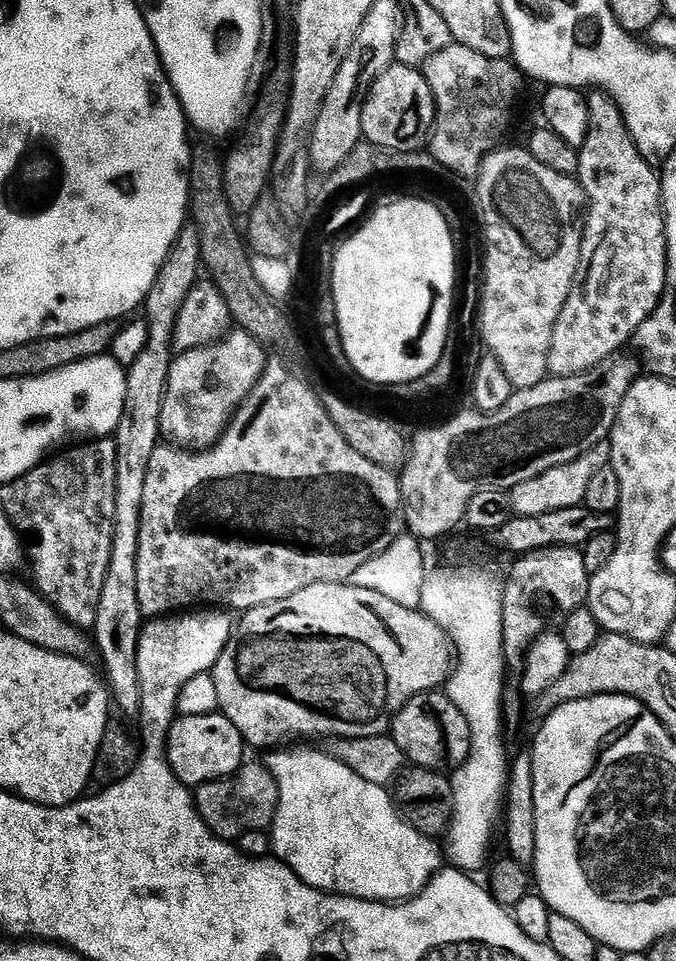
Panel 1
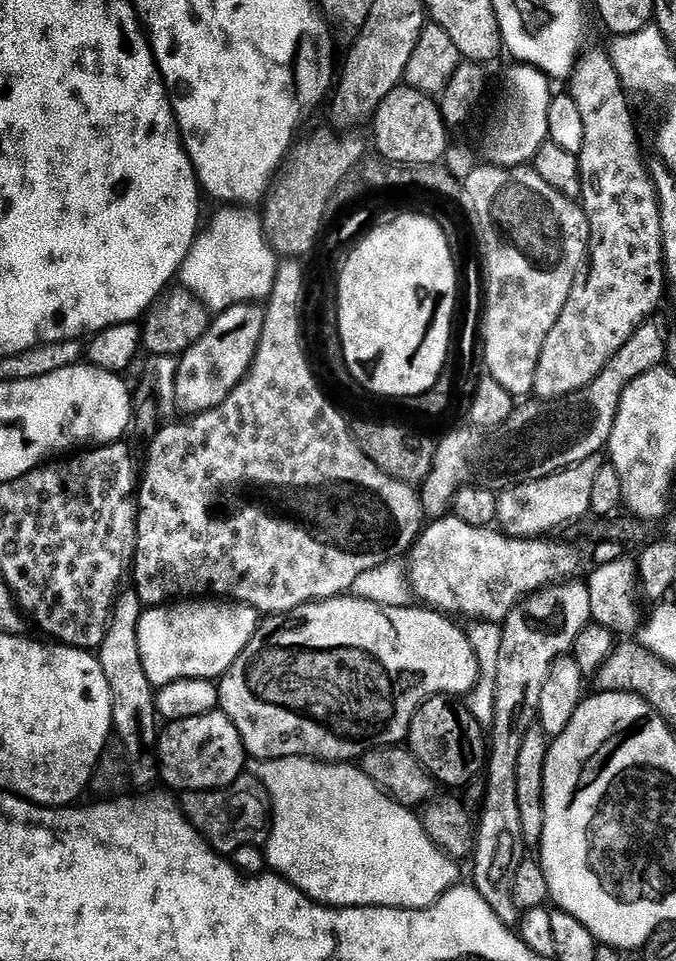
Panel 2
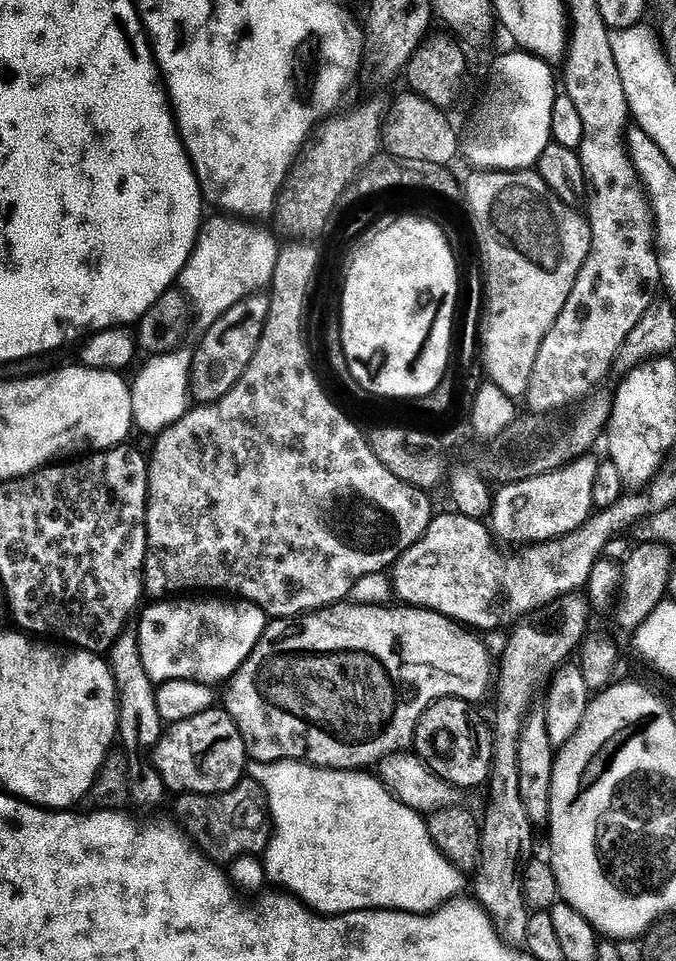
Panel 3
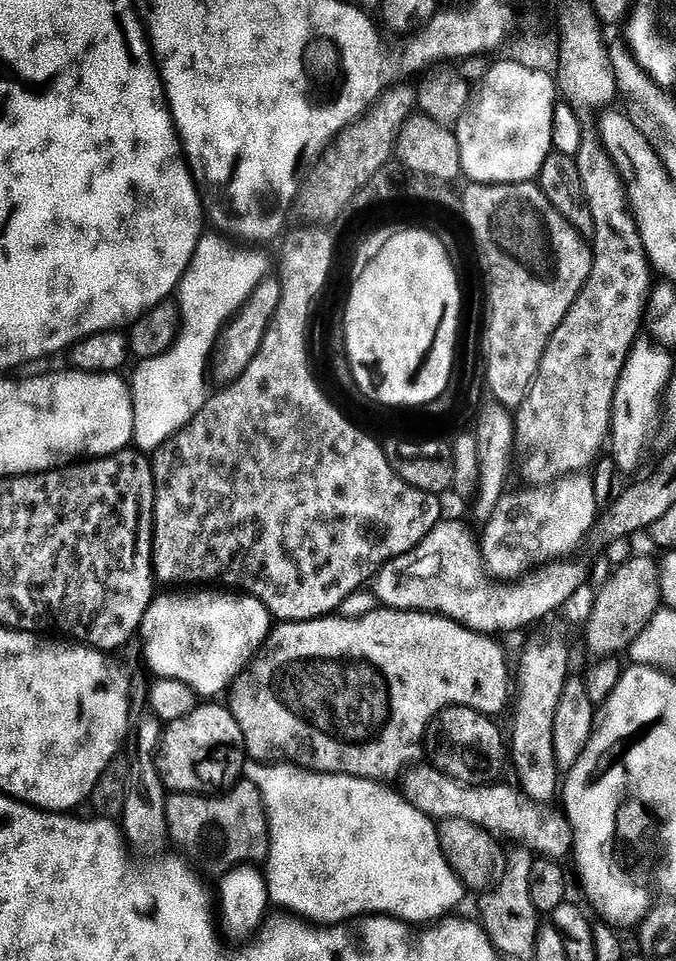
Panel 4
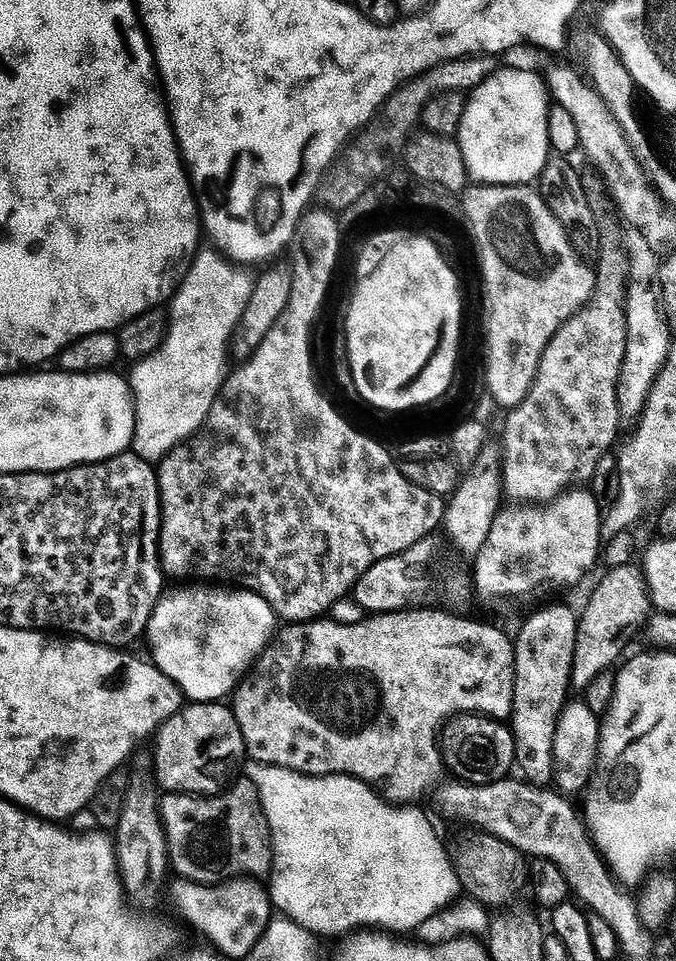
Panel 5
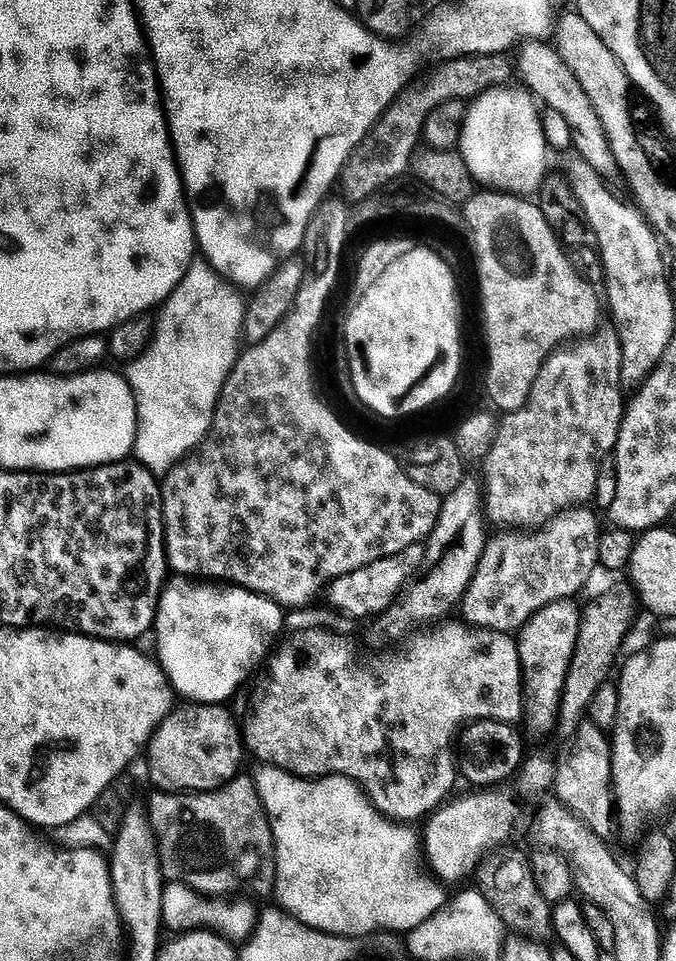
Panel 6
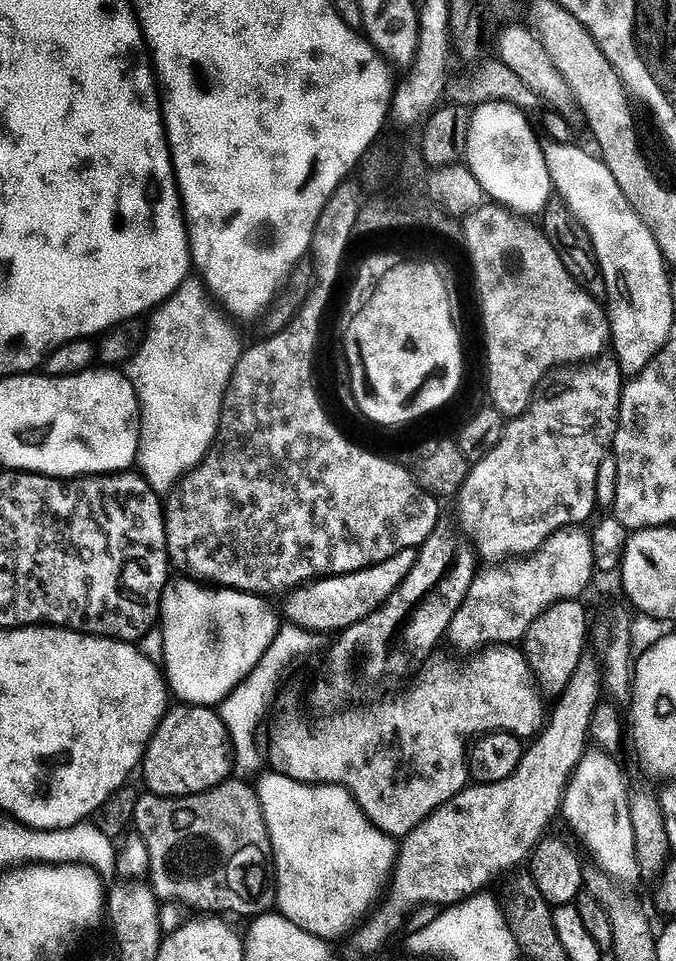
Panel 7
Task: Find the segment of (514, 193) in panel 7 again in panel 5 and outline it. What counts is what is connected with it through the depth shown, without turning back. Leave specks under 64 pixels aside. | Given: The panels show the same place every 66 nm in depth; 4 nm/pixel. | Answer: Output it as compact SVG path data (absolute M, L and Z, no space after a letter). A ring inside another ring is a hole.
M508 68L482 82L467 97L458 137L469 177L480 184L535 185L550 159L549 107L545 81L532 72Z

